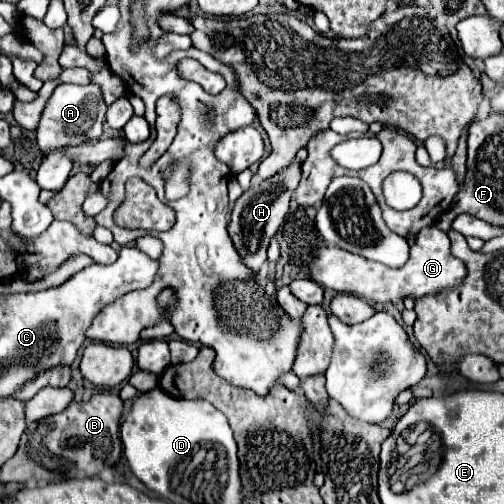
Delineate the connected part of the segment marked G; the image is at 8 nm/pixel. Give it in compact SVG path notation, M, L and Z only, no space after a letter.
M428 226L418 232L414 246L410 246L410 258L402 268L388 268L360 254L352 254L336 246L324 246L324 248L318 248L316 258L310 264L310 274L312 274L312 280L324 288L332 288L344 294L354 294L368 302L394 304L404 298L418 300L428 294L440 294L442 290L460 286L466 278L466 264L460 258L452 256L450 240L446 232L438 230L436 226Z

